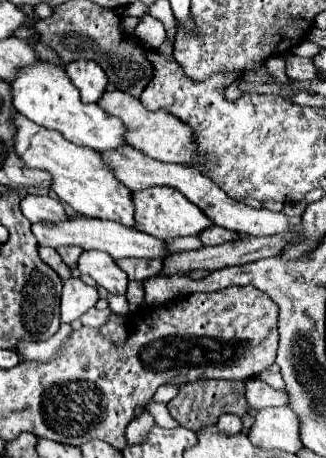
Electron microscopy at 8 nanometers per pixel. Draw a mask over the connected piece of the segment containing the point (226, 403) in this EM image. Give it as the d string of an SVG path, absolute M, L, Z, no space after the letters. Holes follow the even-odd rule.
M199 380L191 384L181 384L179 394L167 404L171 416L185 428L197 432L205 424L215 424L221 414L237 414L243 416L249 412L249 404L245 400L243 392L243 382L239 380ZM187 406L189 406L189 416L187 416Z

